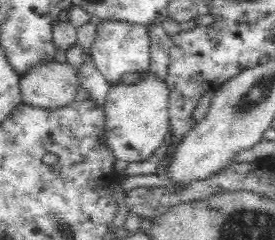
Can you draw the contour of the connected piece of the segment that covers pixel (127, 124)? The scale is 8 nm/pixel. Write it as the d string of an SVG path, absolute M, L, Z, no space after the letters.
M150 73L143 81L128 86L111 86L105 104L105 142L117 160L145 161L160 147L170 130L169 89L166 82Z

